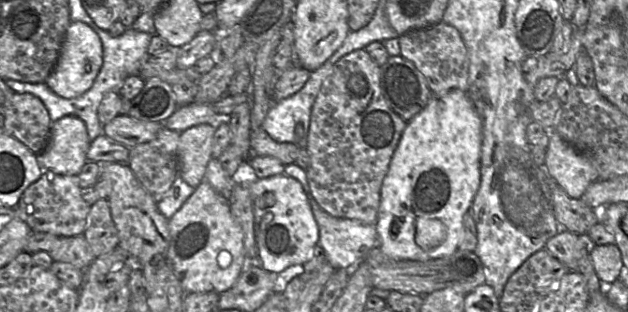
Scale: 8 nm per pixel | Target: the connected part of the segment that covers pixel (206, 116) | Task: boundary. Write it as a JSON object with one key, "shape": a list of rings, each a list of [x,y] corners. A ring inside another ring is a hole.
{"shape":[[[192,103],[179,106],[176,111],[162,124],[170,130],[183,132],[199,124],[209,124],[218,128],[223,123],[230,123],[230,115],[216,113],[213,103]]]}

